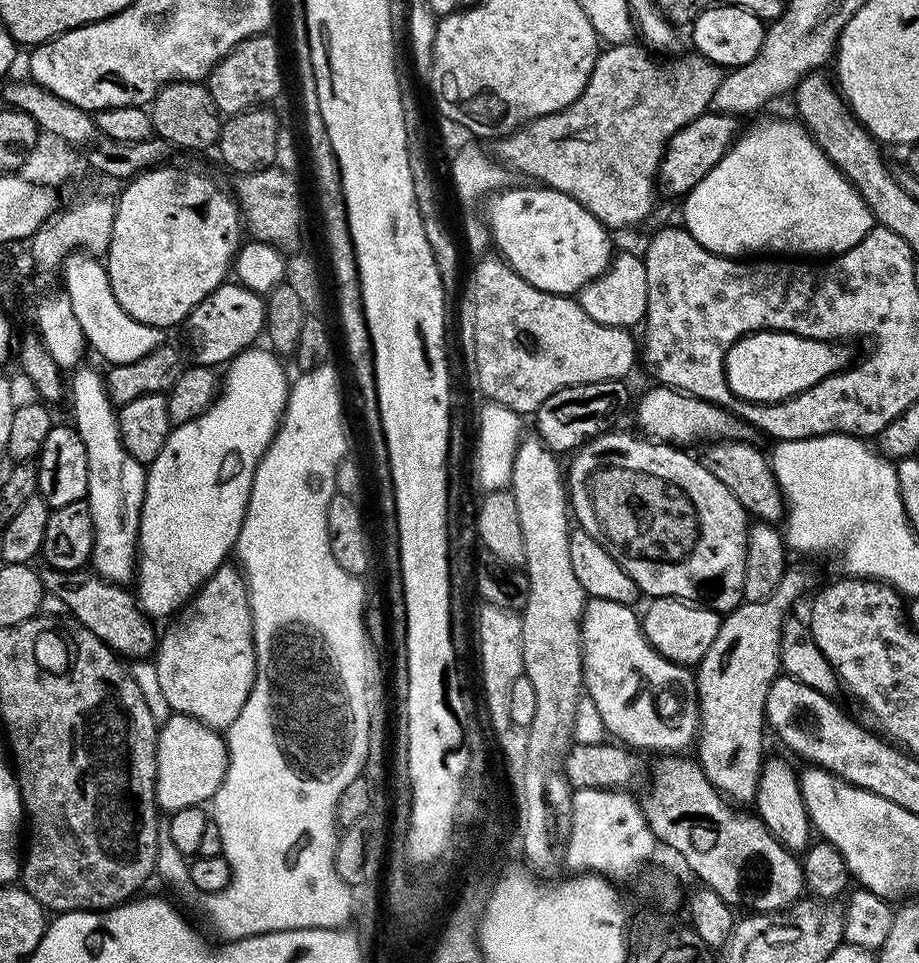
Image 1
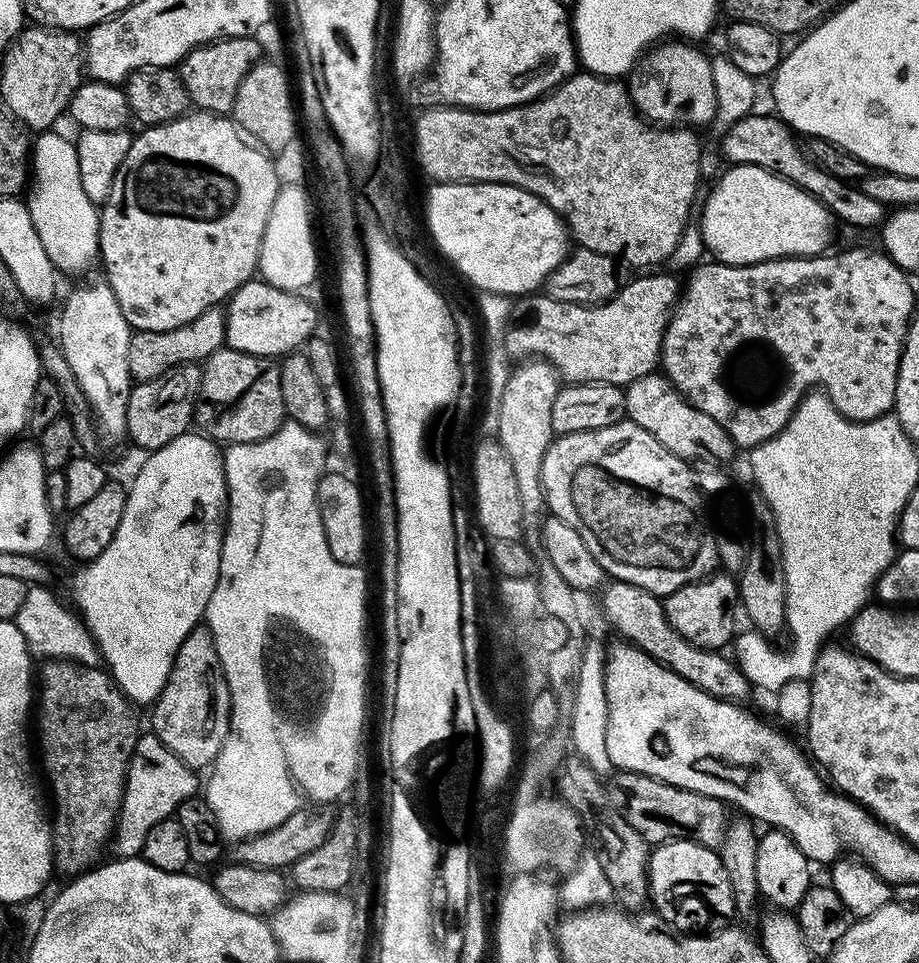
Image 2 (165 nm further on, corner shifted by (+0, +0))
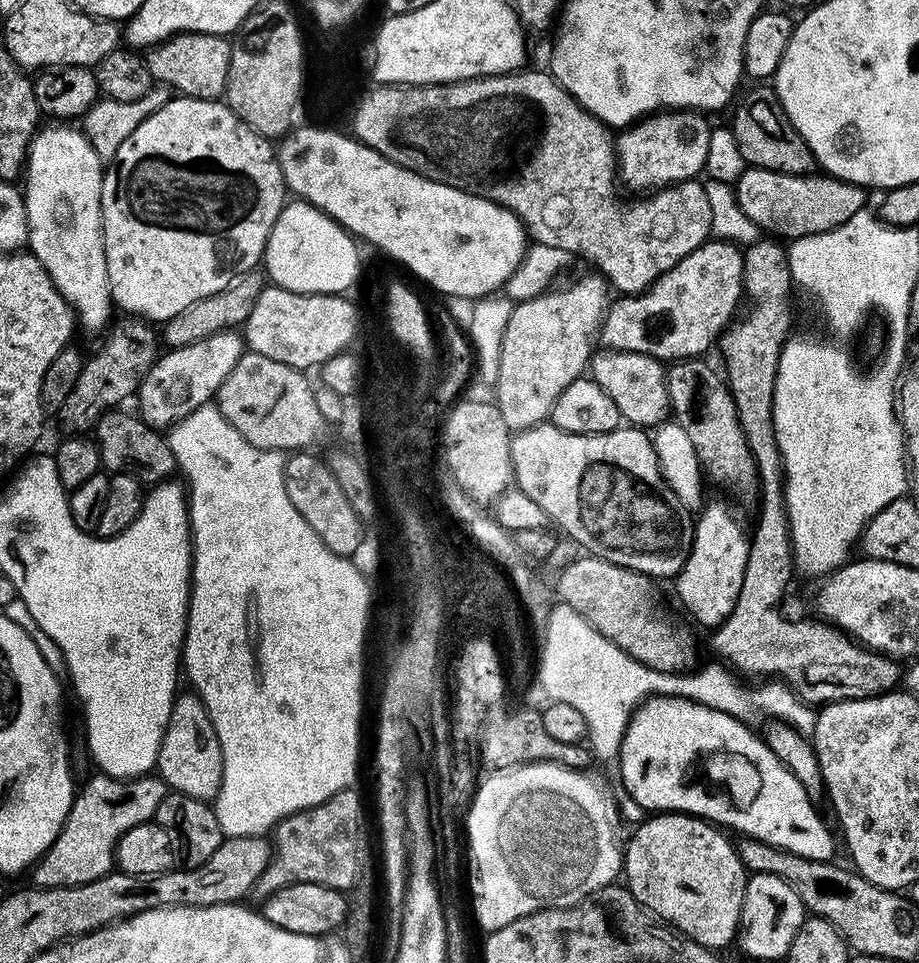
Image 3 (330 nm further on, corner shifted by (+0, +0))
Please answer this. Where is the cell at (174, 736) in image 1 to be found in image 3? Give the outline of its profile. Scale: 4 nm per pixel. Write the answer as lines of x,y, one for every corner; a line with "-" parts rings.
96,774
81,792
79,789
73,795
60,833
31,869
31,883
37,888
69,888
102,879
113,871
115,847
122,834
134,826
149,823
169,791
156,774
133,776
130,780

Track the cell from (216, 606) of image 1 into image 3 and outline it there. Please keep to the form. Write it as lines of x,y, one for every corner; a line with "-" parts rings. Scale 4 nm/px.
177,695
176,701
172,704
170,722
164,728
155,771
171,791
190,794
190,798
212,802
220,792
224,759
218,734
214,730
214,722
206,710
204,701
199,695
191,695

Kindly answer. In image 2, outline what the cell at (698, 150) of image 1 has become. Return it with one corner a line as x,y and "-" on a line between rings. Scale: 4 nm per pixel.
751,112
736,121
721,137
721,157
725,161
727,159
727,163
732,166
758,165
776,175
786,177
792,184
804,188
813,197
823,202
837,221
842,220
858,228
870,228
874,225
877,227
885,221
886,206
884,204
875,202
857,185
847,184
843,180
834,178
833,175
826,174
817,164
808,159
803,147
798,146
797,137
791,128
777,115
771,115

